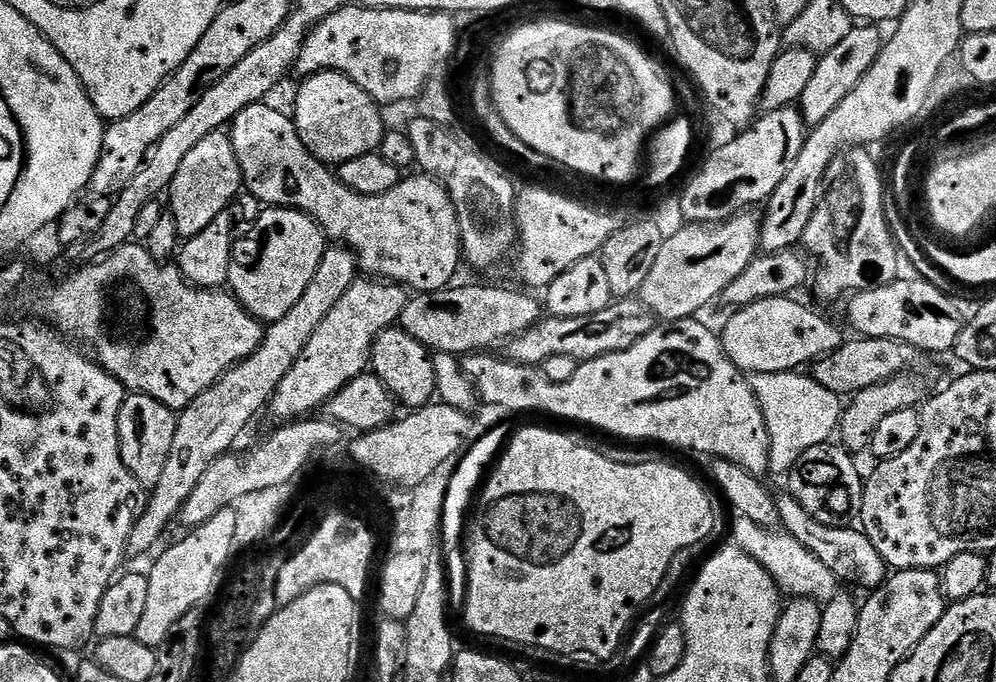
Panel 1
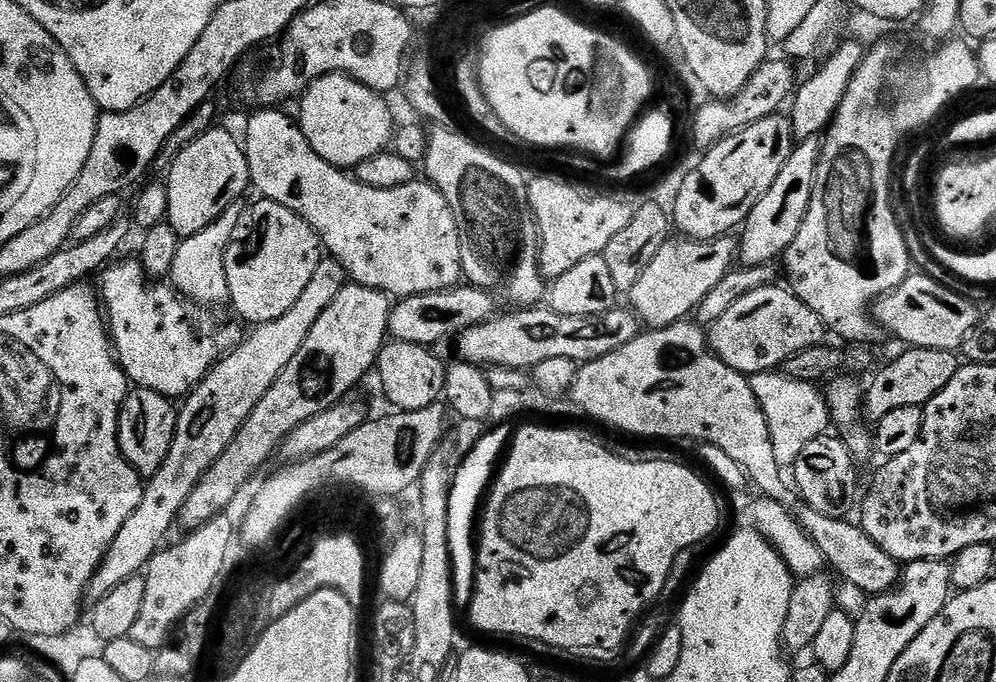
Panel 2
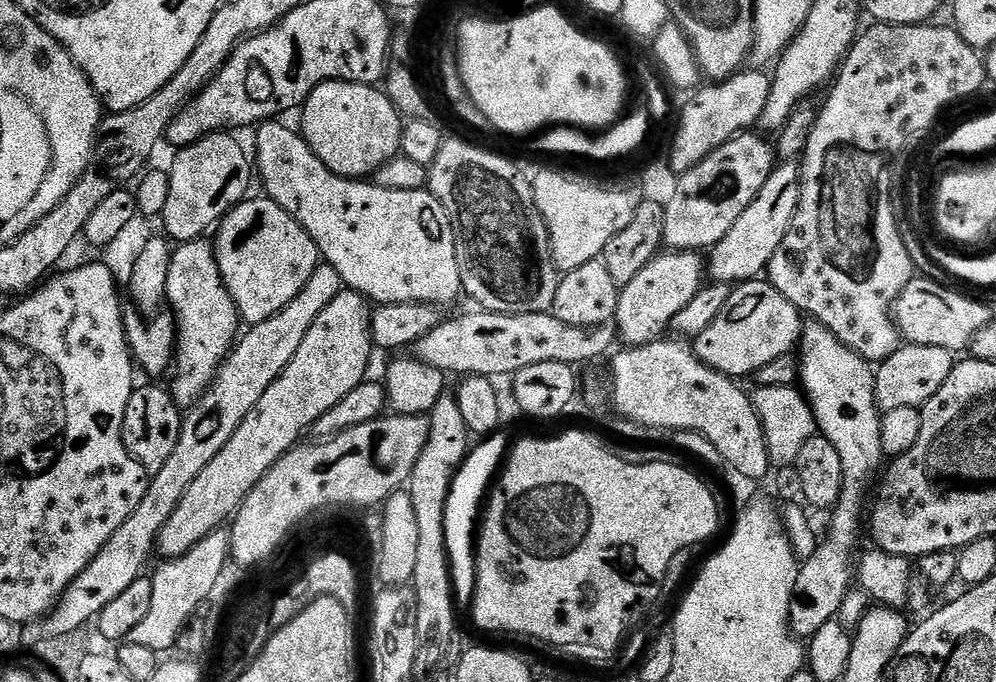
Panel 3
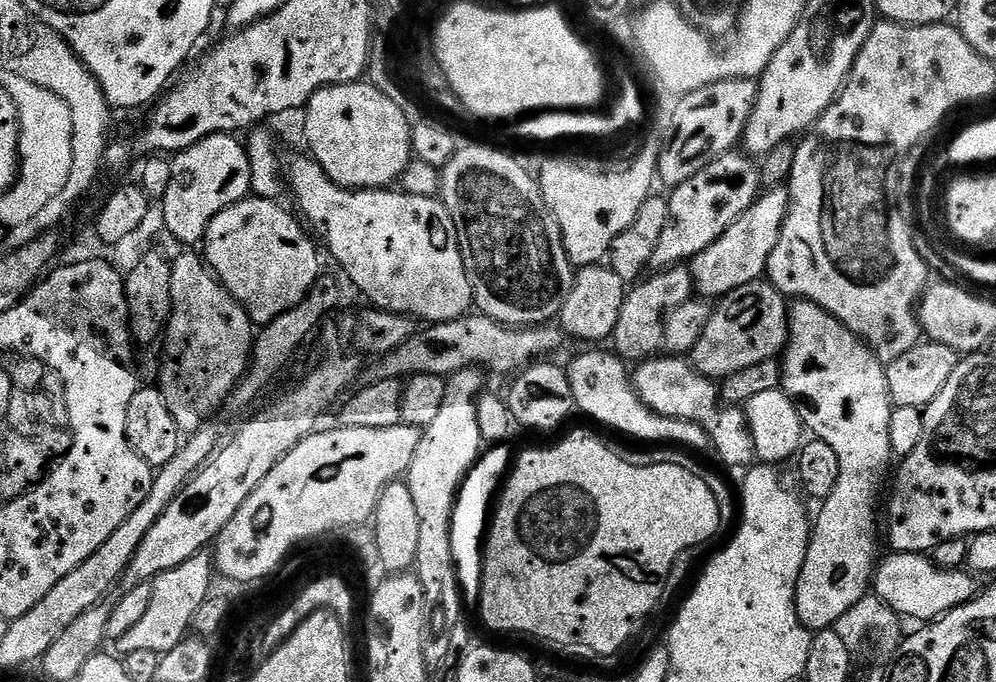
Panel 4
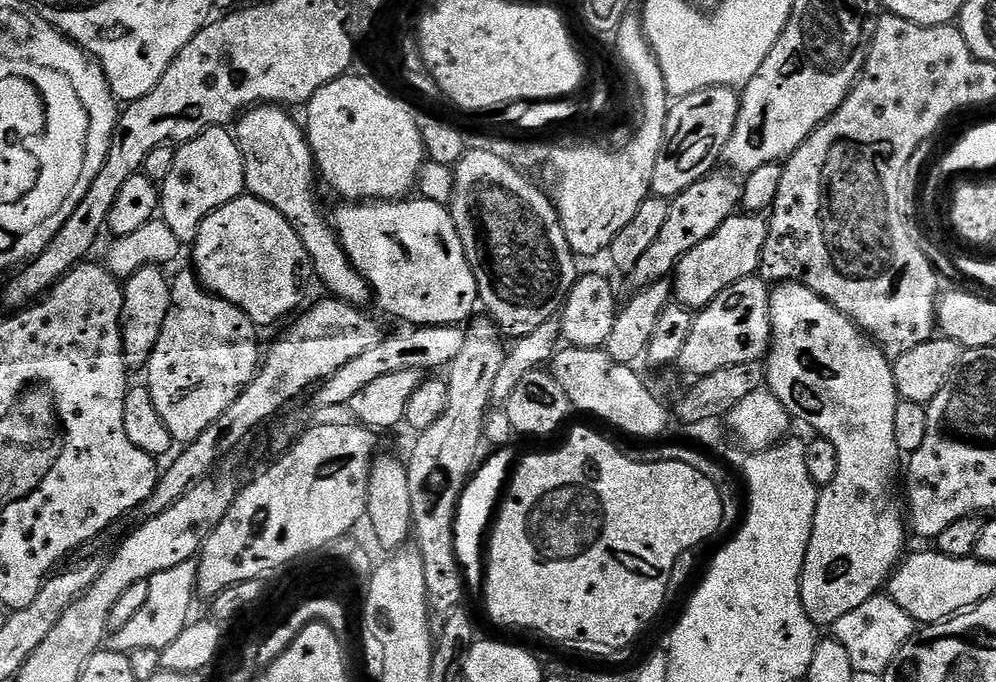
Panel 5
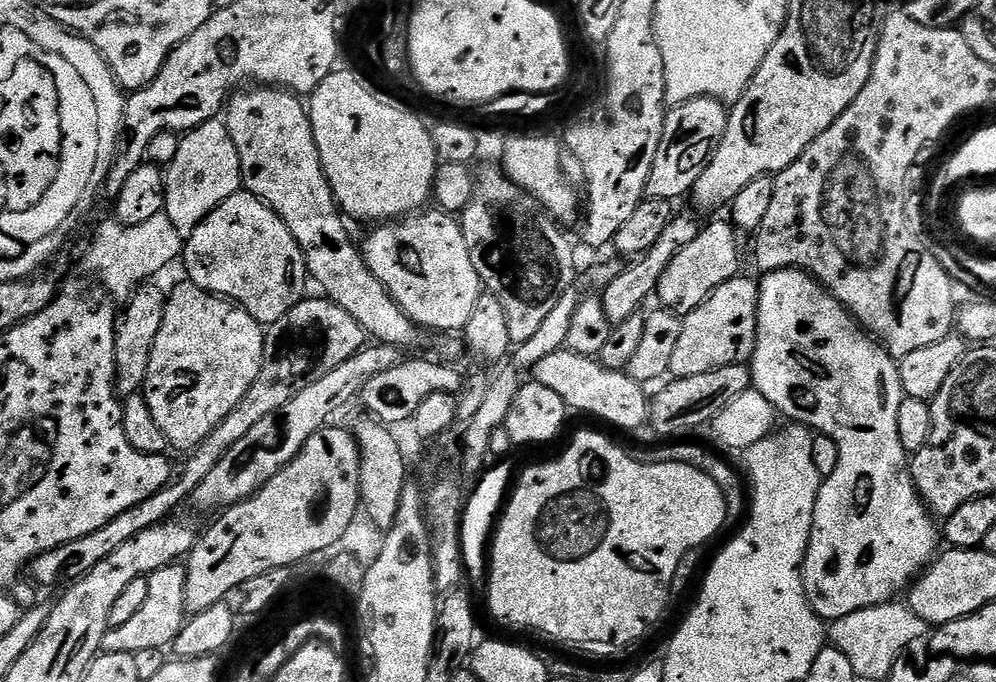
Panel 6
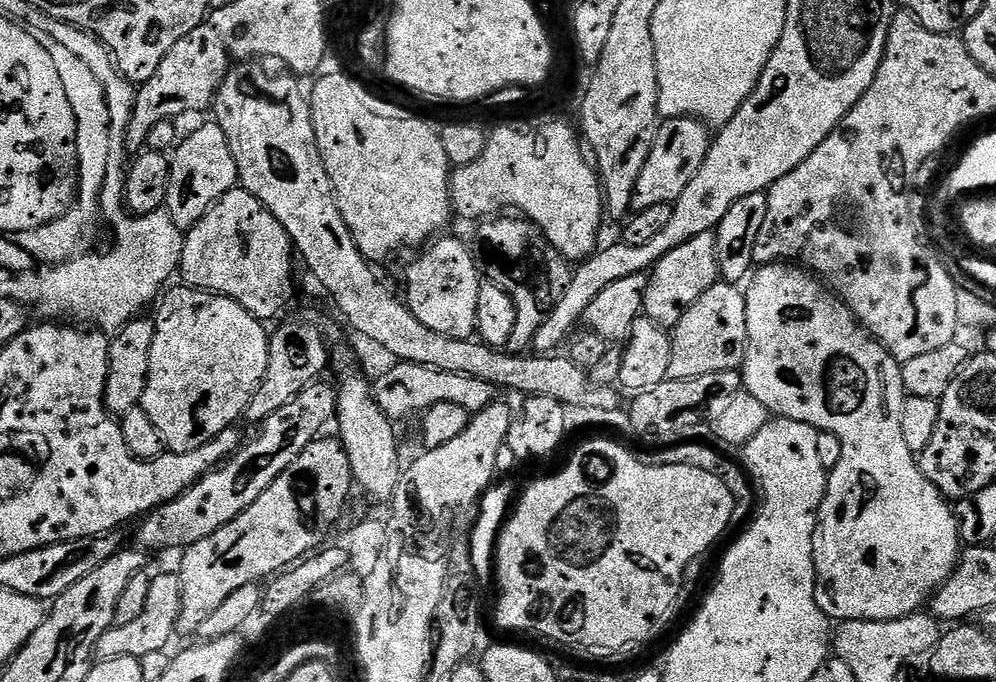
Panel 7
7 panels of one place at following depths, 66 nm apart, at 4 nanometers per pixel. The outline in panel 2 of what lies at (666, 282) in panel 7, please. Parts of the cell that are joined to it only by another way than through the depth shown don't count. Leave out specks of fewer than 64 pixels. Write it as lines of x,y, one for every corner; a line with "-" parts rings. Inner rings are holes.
819,139
799,141
793,147
790,158
786,158
782,174
774,178
774,186
770,186
770,190
762,194
762,202
758,202
758,206
754,206
744,219
742,231
739,233
741,236
738,236
738,260
741,265
749,268
759,264
771,265
779,261
790,242
798,238
798,230
802,230
802,222
810,206
810,194
814,190
814,174
820,157
820,145

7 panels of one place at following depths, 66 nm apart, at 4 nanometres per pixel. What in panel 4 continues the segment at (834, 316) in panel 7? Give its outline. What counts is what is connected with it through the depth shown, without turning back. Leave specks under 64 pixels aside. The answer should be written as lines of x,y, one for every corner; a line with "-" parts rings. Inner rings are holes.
796,300
791,305
788,314
788,343
782,353
782,363
784,365
782,391
796,401
800,410
800,417
804,419
805,429
815,439
826,442
826,446
831,446
834,454
838,454
838,466
840,467
838,486
834,486
834,490
830,490
828,497
819,505
820,513
817,516
815,513
814,523
812,524
812,537
808,539
806,562
802,566
802,574
798,578
798,586
796,587
796,613
798,618
809,630
817,633
831,629
836,620
842,618
842,614
846,614
846,610
850,610
859,600
869,595
872,588
872,578
876,574
878,557
881,555
880,544
882,548
881,533
880,536
876,533
876,503
880,500
880,487
884,484
884,475
888,472
888,463
893,463
894,460
892,447
890,446
890,414
894,405
889,394
888,373
885,365
881,364
879,358
876,357
875,352
864,341
859,340
850,329
842,326
842,322
838,322
838,318
834,318
829,312
822,310
822,306
818,306
809,300

